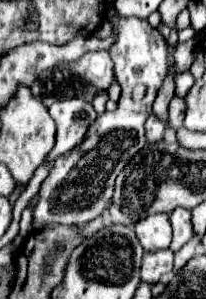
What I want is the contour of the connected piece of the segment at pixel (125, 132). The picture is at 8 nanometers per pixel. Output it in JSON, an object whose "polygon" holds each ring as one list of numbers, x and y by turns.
{"polygon":[[112,17,108,21,112,23,112,35,116,37,108,53,114,61,116,81,122,87,118,109,100,115,94,125,90,125,84,141,76,147,78,163,62,163,62,157,54,161,50,175,40,187,40,201,34,207,34,229,38,231,54,223,84,225,96,219,110,205,114,181,126,161,146,145,144,121,152,113,152,103,168,71,166,39,140,17]]}

